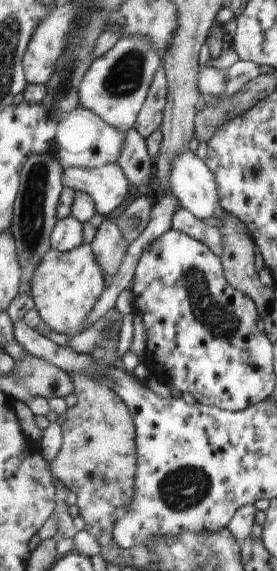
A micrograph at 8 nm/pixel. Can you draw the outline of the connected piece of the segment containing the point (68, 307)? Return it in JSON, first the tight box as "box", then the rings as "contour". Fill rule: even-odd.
{"box":[31,243,108,338],"contour":[[[81,243],[70,251],[50,249],[46,252],[31,281],[31,296],[36,311],[50,330],[73,338],[84,330],[90,312],[108,286],[107,276],[94,255],[91,244]]]}

